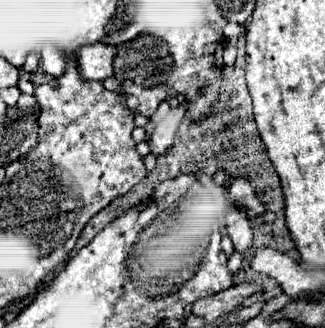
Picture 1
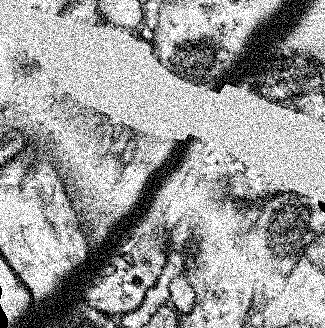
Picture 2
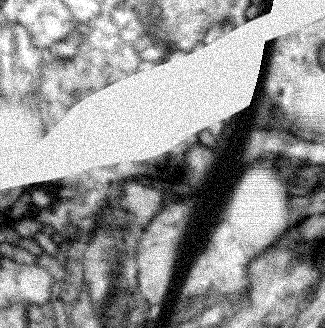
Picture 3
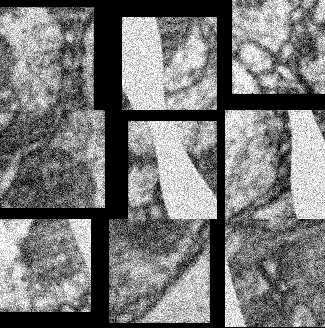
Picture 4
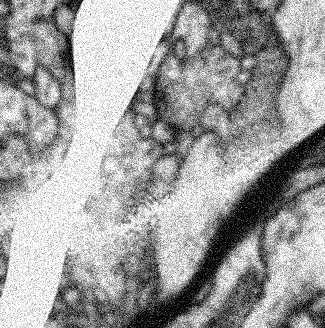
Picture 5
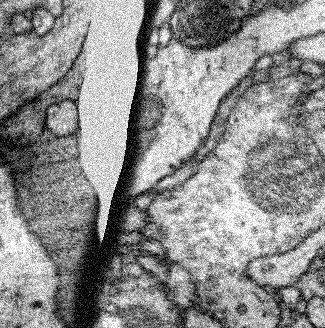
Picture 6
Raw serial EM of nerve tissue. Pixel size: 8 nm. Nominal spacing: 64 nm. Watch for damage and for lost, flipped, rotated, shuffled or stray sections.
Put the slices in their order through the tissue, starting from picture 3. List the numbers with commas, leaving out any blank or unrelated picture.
3, 5, 2, 6, 4, 1

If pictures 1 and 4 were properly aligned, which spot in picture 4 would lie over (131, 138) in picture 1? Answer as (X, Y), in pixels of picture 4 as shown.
(275, 142)

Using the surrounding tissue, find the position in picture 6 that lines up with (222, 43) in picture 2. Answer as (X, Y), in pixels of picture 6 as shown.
(152, 109)

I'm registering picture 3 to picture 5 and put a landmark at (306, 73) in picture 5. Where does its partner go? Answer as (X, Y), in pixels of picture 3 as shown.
(281, 57)

